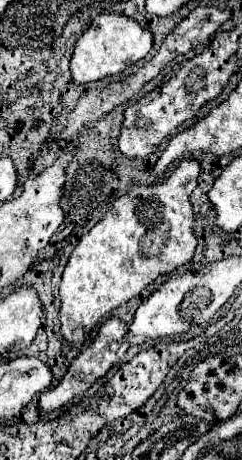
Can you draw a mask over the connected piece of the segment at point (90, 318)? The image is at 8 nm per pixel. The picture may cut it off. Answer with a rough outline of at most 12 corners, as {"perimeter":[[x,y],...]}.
{"perimeter":[[199,162],[135,186],[79,240],[59,288],[81,348],[191,262]]}

